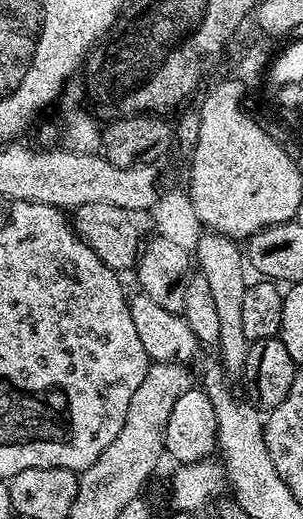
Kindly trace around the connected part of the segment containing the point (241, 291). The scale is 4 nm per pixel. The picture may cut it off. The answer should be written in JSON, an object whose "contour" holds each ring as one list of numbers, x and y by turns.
{"contour":[[211,231,201,232,201,237,196,241,196,253,194,249,194,265,199,276,206,279,214,298,214,308,218,310,218,329,220,340,218,361,229,374,243,374,248,346,250,344,246,331,242,331,242,299,246,299,249,278,244,278,246,270,246,257,235,240,221,233]]}

